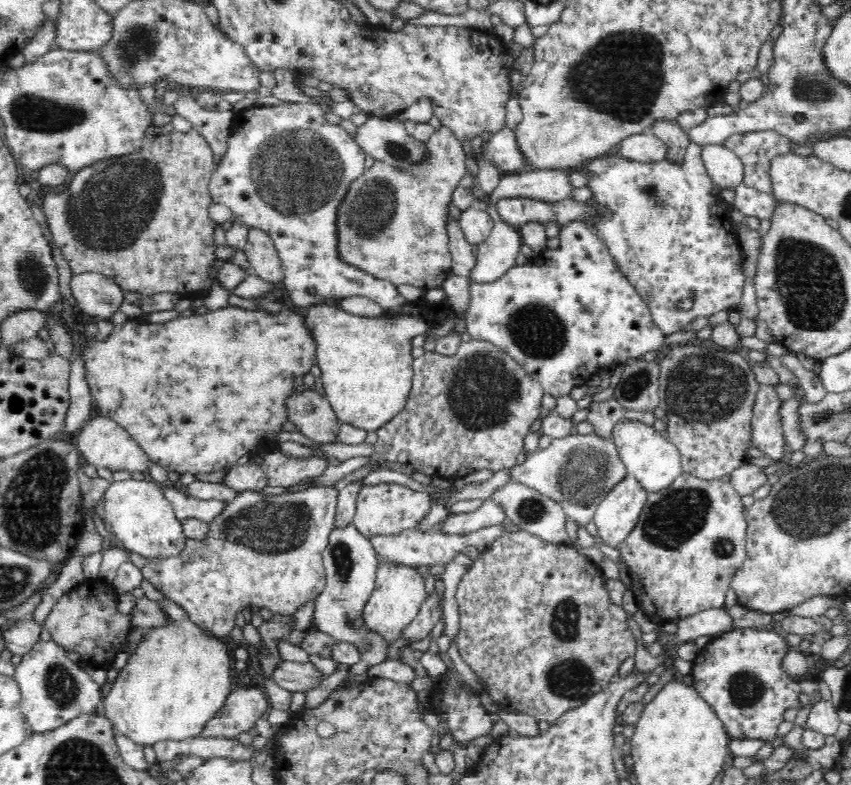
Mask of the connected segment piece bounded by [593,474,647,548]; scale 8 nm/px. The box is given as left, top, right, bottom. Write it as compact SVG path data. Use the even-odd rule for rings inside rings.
M631 475L614 484L594 512L594 524L601 539L610 547L618 548L632 532L646 500L647 491Z

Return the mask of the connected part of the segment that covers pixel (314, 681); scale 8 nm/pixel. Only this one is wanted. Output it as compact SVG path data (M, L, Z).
M282 661L274 669L272 678L278 686L293 692L304 692L320 686L325 675L310 661Z

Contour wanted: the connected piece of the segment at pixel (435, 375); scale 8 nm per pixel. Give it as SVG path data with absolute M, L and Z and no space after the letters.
M471 339L462 341L454 356L440 356L435 350L426 351L423 356L413 359L413 382L408 393L406 402L400 412L397 412L389 421L386 421L379 429L376 429L378 440L374 445L376 454L383 460L396 462L401 467L431 476L434 481L447 481L448 478L463 478L479 470L492 470L494 473L503 469L512 468L516 465L516 458L524 448L524 438L529 433L534 421L540 416L542 411L542 396L545 394L541 384L530 378L526 371L502 348L485 340Z

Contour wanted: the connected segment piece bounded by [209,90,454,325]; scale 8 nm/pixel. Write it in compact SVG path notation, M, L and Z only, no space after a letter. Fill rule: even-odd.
M322 90L320 92L325 95L321 100L318 99L315 106L311 106L310 102L293 101L272 107L253 106L236 112L226 154L218 167L213 170L209 180L209 193L213 202L222 203L230 208L232 222L240 222L247 227L258 227L272 237L282 264L284 274L282 284L290 300L298 307L309 307L328 299L342 300L350 296L364 296L379 304L387 312L398 310L404 314L420 316L431 325L440 318L446 320L454 317L454 305L450 303L450 299L445 303L436 304L430 303L424 297L422 303L409 303L398 293L395 284L359 272L337 259L335 210L347 186L366 170L365 154L351 140L343 127L328 124L326 114L332 112L330 108L332 98L326 92Z

